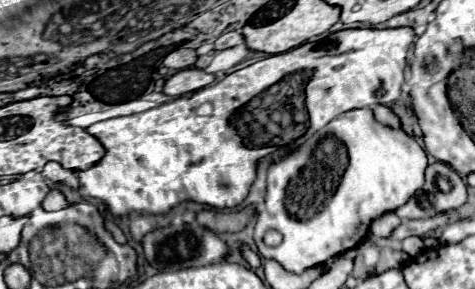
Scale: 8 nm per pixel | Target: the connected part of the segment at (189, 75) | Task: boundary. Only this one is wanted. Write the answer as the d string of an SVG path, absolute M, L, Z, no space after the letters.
M185 68L185 70L179 70L175 76L171 76L167 82L165 82L165 88L163 92L167 96L183 96L183 94L191 94L195 90L201 90L209 84L215 82L215 76L205 72L205 70L199 70L199 68Z

